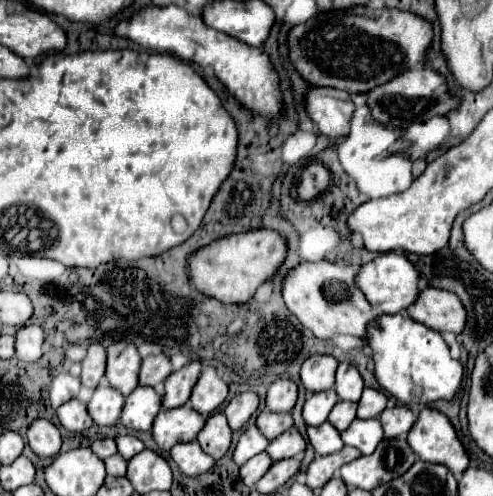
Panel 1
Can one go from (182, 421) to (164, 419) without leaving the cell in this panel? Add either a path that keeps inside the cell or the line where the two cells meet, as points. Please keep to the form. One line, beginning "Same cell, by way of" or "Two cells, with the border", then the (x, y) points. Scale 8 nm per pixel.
Same cell, by way of (182, 420)

